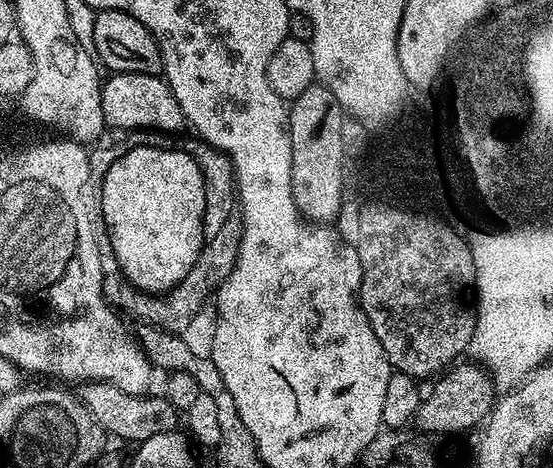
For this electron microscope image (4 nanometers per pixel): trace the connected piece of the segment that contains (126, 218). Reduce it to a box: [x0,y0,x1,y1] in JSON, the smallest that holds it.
[97,146,205,294]

